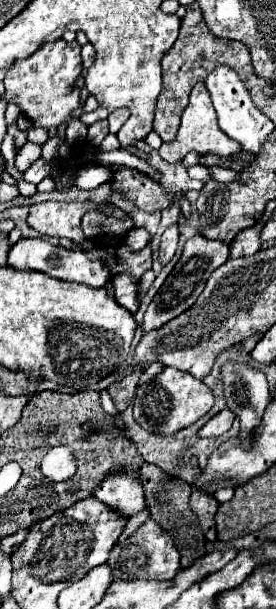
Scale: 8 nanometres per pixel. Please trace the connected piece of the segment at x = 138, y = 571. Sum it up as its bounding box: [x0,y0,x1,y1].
[107,519,179,581]

